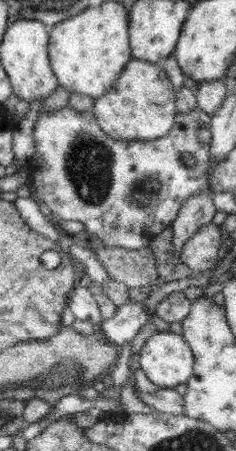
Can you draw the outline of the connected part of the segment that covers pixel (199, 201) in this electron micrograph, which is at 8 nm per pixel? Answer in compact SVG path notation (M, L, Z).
M199 193L195 197L187 198L183 207L179 209L177 219L172 223L173 257L181 257L183 245L203 225L212 223L217 213L210 193Z

